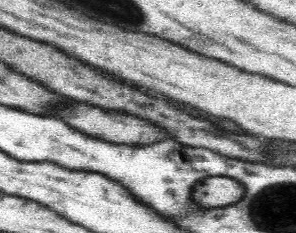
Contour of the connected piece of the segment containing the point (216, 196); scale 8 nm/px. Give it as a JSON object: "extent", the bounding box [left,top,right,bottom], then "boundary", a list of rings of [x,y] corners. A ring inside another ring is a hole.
{"extent":[190,177,244,210],"boundary":[[[226,177],[205,178],[194,183],[190,191],[190,202],[200,206],[202,210],[213,210],[235,205],[242,199],[244,190],[242,184]]]}

